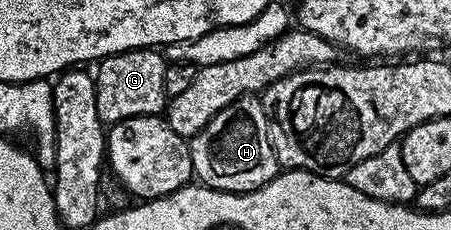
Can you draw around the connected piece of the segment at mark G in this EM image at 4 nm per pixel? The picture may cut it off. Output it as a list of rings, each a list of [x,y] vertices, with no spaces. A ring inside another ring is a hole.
[[[140,49],[108,55],[94,72],[97,89],[97,117],[105,125],[120,123],[133,117],[164,114],[169,102],[165,93],[165,69],[168,60],[158,50]]]

